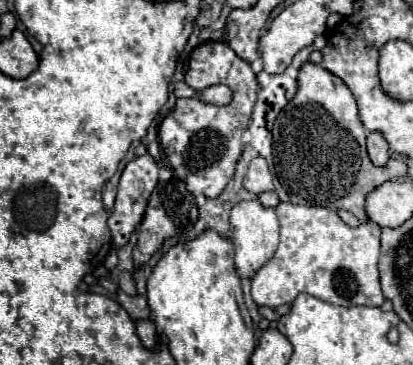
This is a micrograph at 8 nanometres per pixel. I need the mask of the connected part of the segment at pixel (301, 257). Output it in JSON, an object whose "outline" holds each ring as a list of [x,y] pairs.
{"outline":[[[281,202],[277,208],[277,218],[281,226],[281,240],[273,254],[273,258],[253,276],[251,280],[251,294],[257,306],[281,306],[291,304],[297,294],[307,292],[319,300],[325,300],[329,304],[337,306],[381,306],[383,294],[379,284],[379,236],[381,228],[375,222],[365,222],[357,228],[347,226],[335,210],[323,208],[323,206],[297,206],[289,202]]]}

